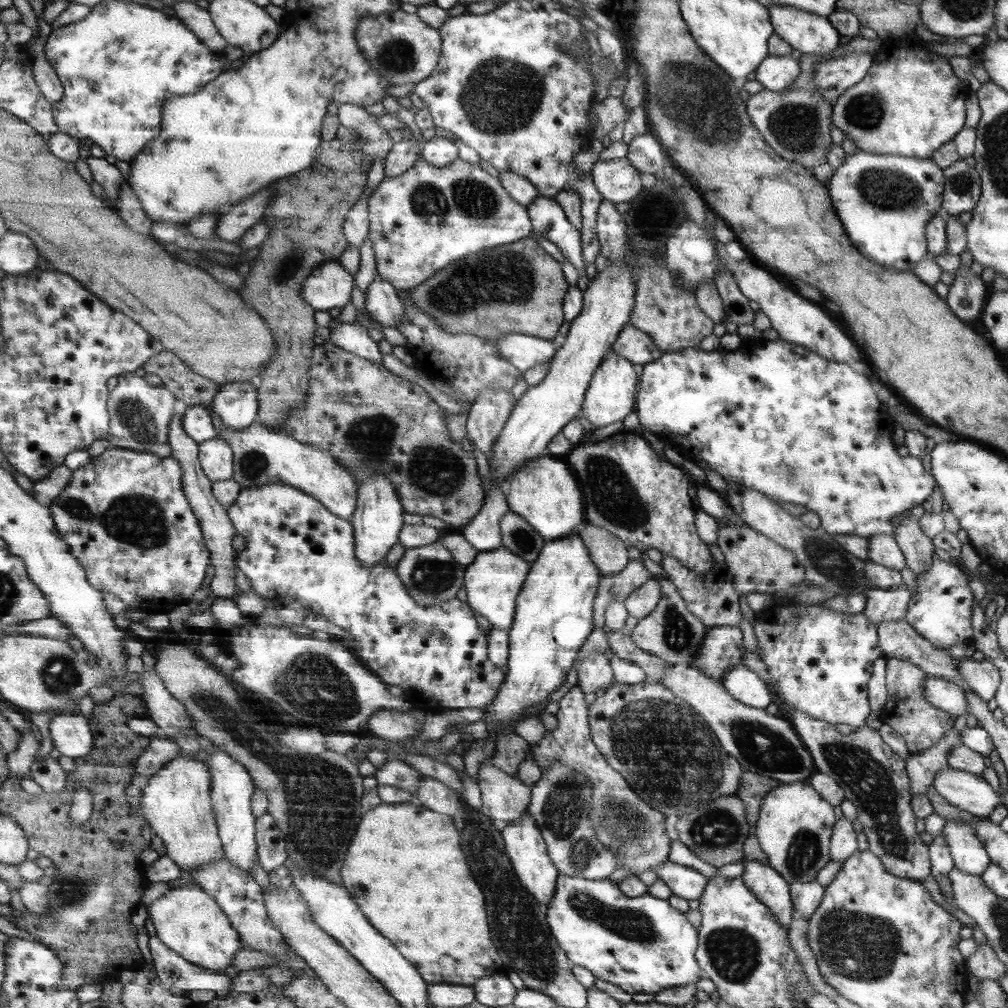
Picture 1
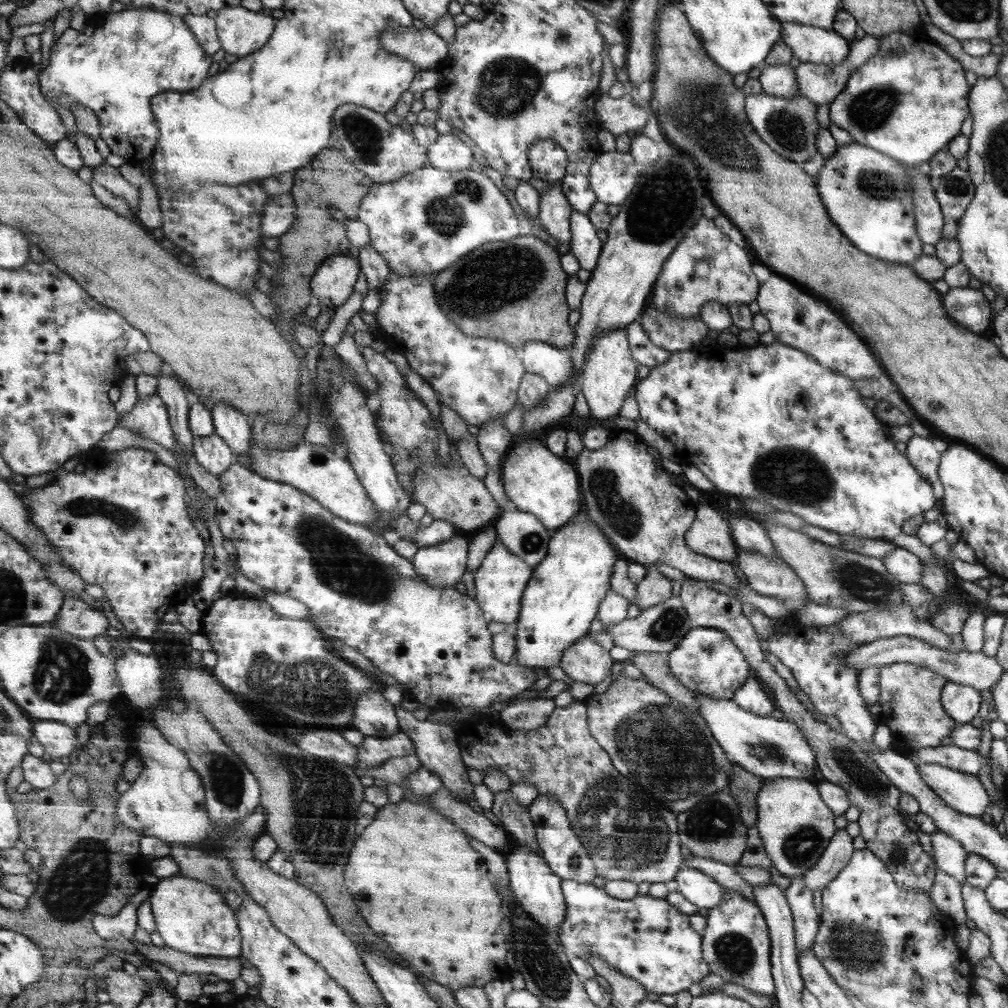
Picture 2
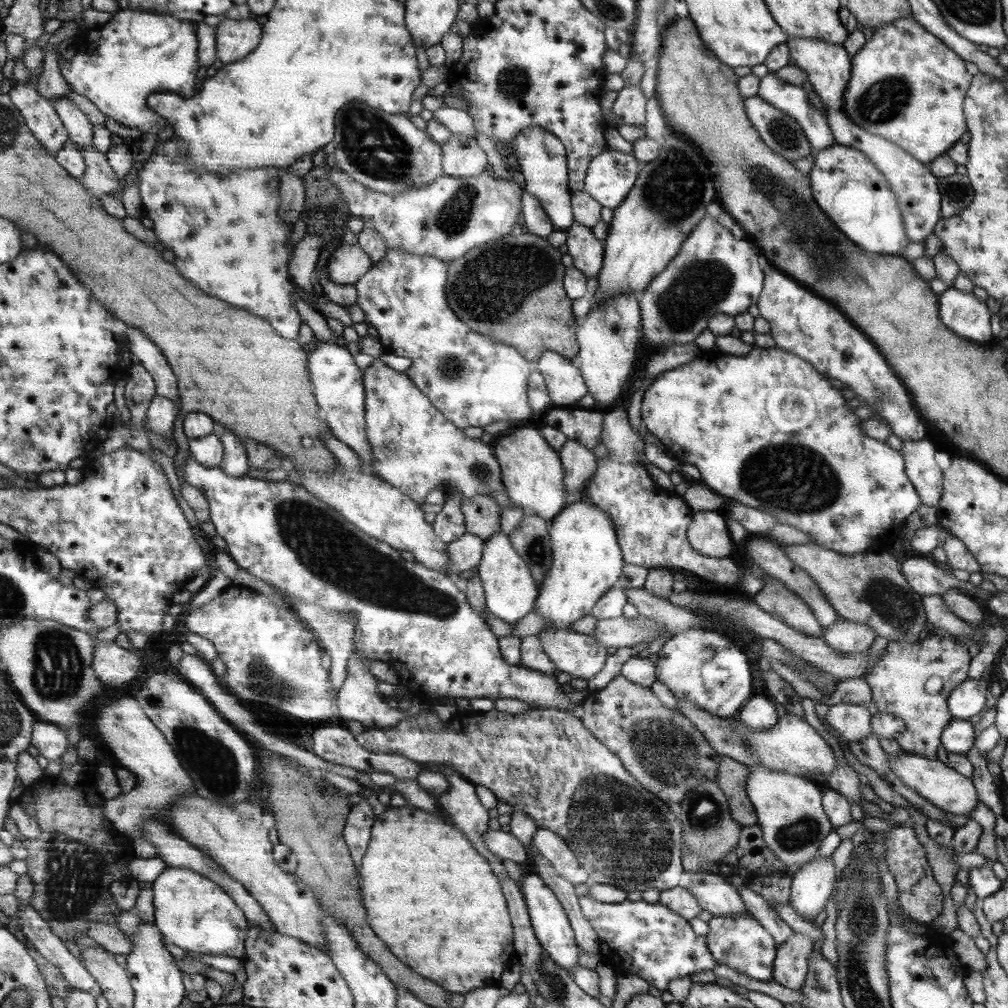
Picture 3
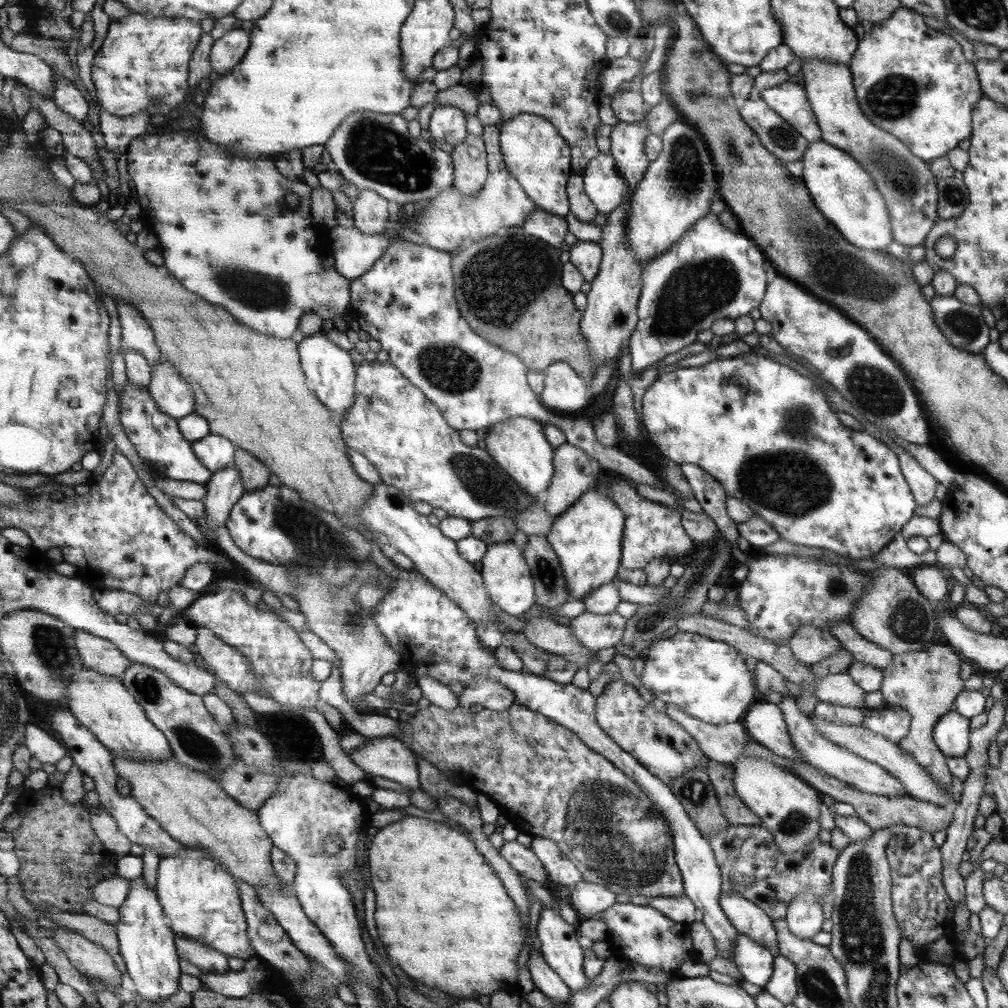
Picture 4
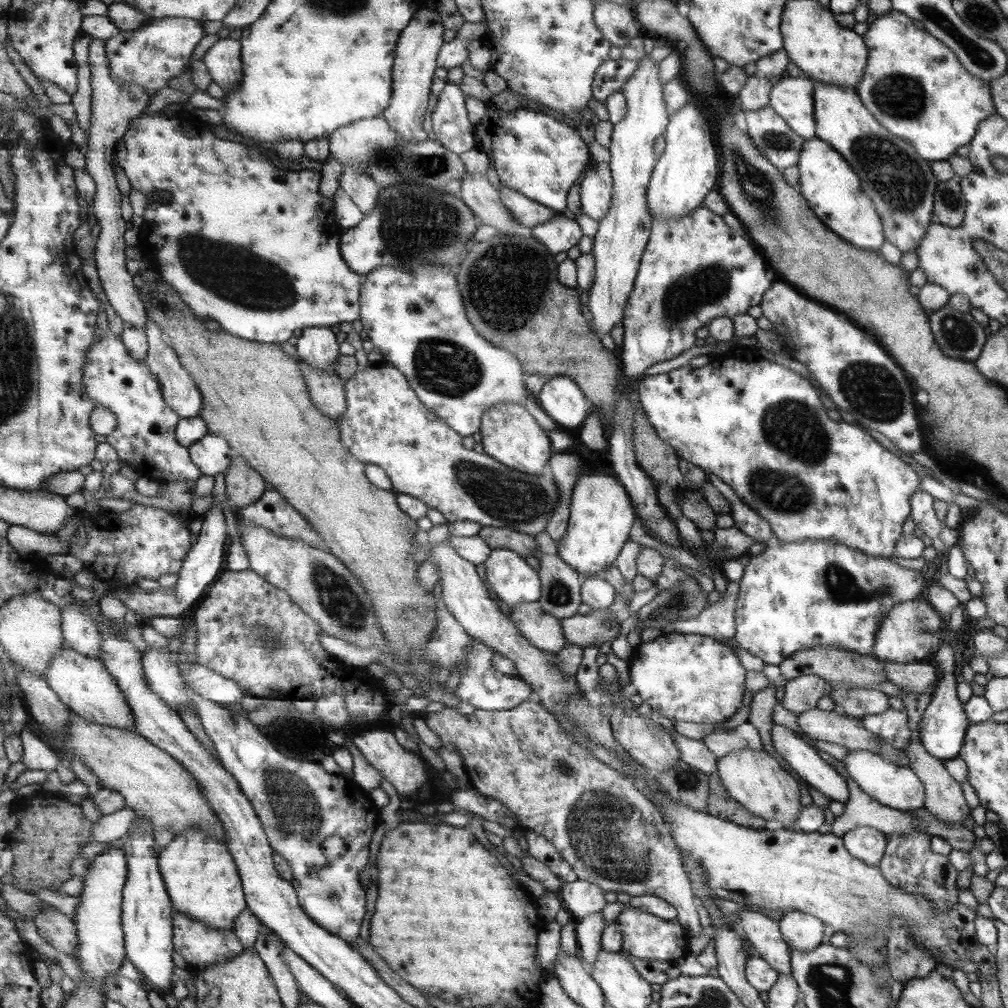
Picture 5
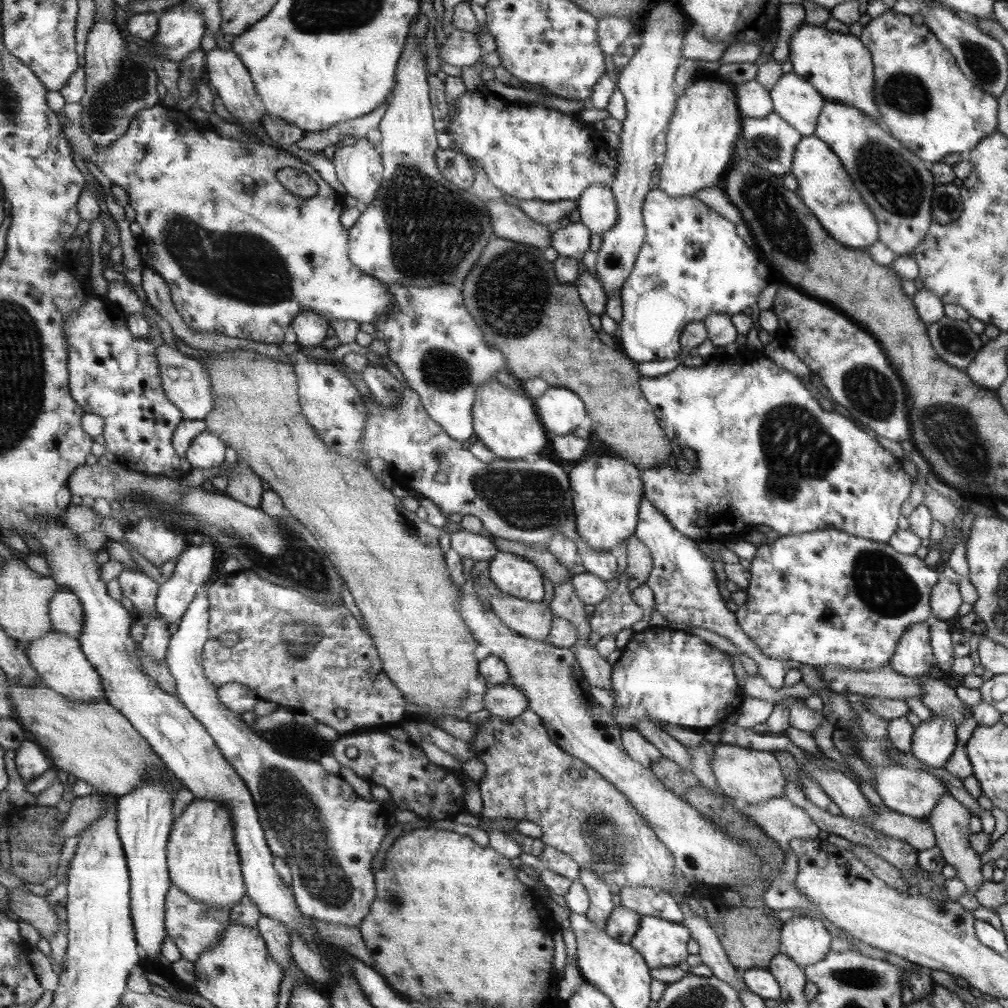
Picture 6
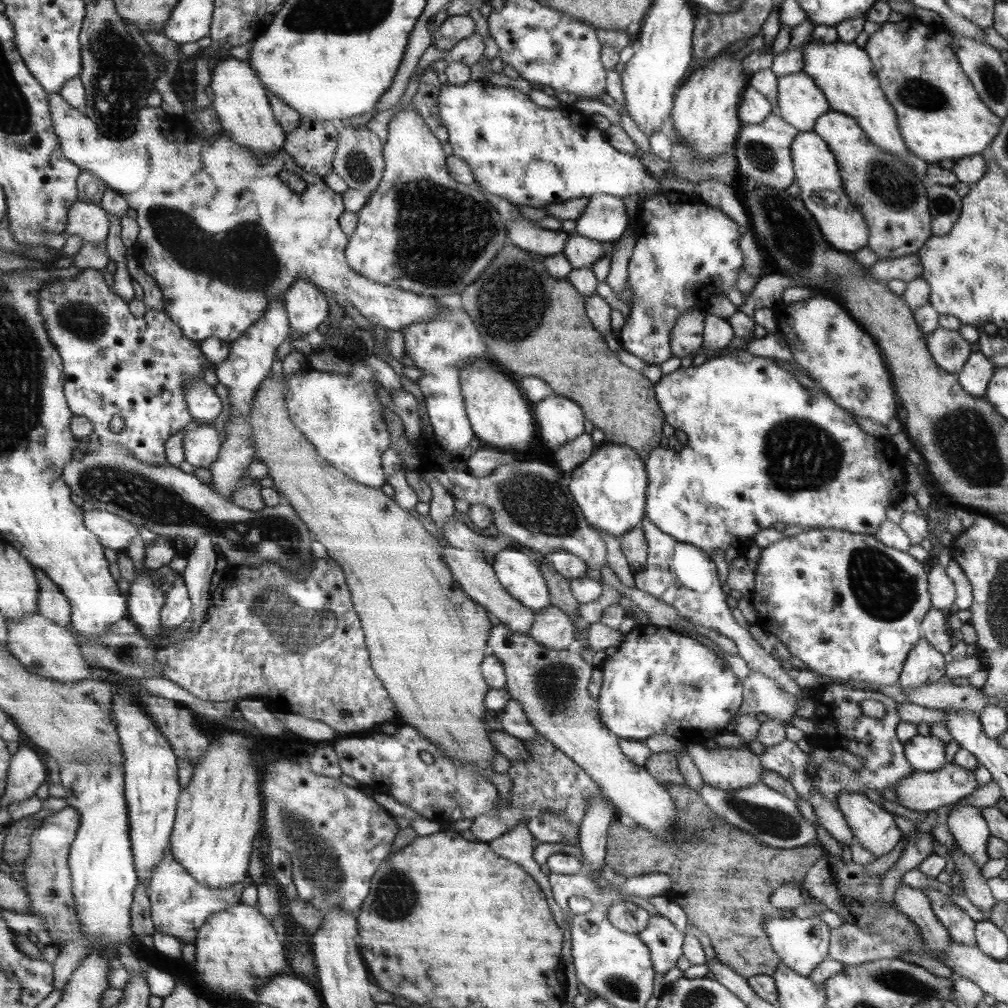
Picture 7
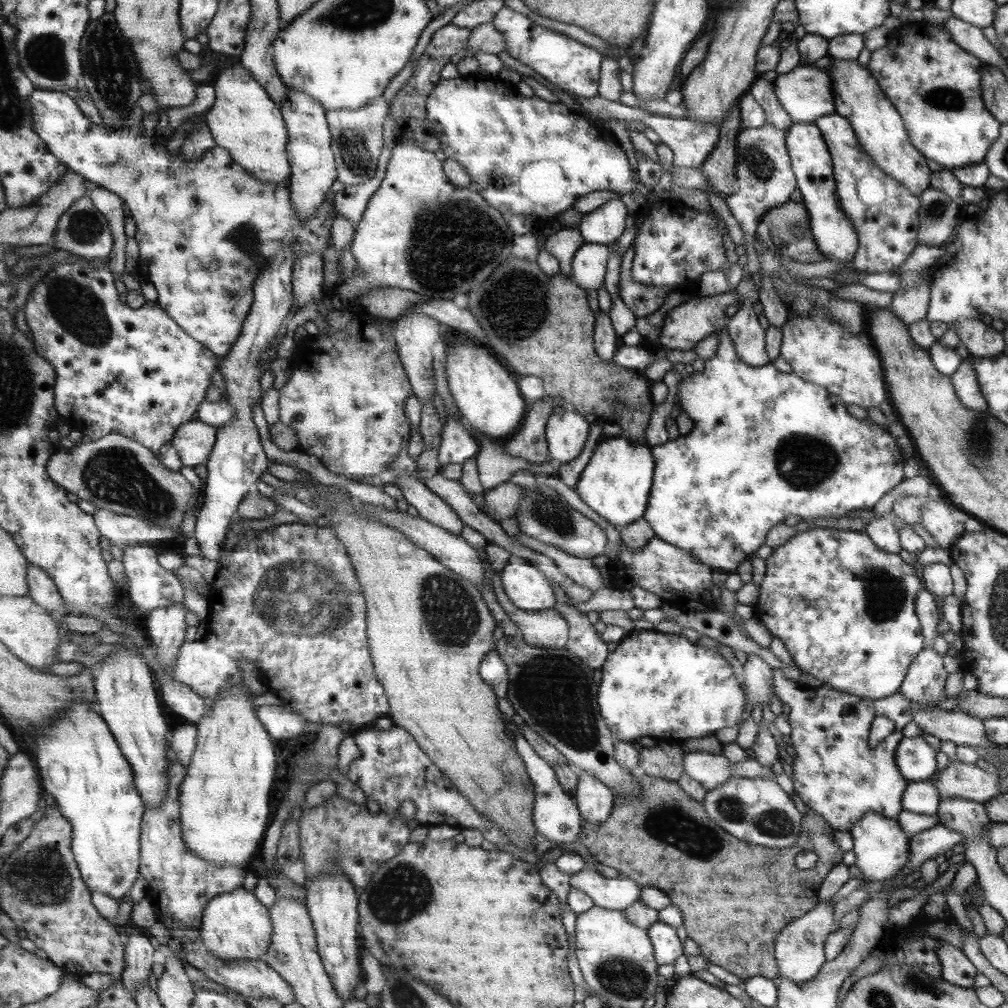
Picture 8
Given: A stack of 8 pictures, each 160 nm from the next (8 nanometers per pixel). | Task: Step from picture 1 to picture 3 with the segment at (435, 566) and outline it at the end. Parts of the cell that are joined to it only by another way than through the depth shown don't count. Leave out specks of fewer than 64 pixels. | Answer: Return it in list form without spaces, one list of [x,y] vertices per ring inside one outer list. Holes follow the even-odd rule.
[[[463,533],[457,540],[447,544],[449,563],[446,564],[446,574],[455,577],[465,570],[476,568],[483,550],[483,541],[473,534]]]

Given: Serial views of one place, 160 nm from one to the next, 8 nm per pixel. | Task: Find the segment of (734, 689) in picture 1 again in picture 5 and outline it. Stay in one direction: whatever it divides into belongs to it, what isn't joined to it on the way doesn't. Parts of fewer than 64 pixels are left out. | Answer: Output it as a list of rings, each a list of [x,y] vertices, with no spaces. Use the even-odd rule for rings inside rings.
[[[772,721],[771,744],[775,752],[787,762],[807,786],[815,788],[831,801],[844,802],[848,797],[847,783],[830,767],[811,745],[800,739],[791,729]]]

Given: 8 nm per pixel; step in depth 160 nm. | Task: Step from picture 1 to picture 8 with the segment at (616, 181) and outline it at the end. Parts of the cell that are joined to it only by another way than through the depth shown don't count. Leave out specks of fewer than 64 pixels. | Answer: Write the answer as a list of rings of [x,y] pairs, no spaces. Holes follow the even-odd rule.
[[[611,199],[590,213],[582,215],[578,232],[581,233],[584,242],[606,245],[619,238],[623,232],[626,217],[622,199]]]

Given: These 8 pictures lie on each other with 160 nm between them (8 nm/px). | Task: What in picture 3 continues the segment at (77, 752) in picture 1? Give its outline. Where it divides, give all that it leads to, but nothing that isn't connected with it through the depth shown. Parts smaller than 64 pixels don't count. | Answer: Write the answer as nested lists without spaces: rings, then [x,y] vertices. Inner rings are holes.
[[[37,722],[34,726],[32,746],[48,760],[59,760],[69,750],[68,732],[57,724]]]

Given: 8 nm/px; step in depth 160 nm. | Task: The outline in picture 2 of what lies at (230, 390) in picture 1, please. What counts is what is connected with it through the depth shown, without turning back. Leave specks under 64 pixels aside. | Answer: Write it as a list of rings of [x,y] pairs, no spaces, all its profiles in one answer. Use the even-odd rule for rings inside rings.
[[[217,404],[211,410],[216,433],[227,441],[236,456],[247,455],[254,438],[252,418],[229,404]]]

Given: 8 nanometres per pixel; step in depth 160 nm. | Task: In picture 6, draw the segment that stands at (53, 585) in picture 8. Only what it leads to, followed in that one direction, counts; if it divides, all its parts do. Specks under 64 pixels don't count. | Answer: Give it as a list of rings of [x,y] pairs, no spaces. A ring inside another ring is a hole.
[[[59,591],[50,603],[50,614],[55,630],[79,639],[85,617],[80,596],[73,591]]]

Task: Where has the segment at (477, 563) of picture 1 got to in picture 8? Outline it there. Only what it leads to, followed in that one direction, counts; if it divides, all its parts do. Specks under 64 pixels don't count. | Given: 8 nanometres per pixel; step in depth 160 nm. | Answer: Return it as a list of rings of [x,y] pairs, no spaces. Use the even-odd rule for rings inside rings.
[[[510,555],[500,570],[502,598],[521,611],[536,612],[554,608],[550,581],[526,558]]]

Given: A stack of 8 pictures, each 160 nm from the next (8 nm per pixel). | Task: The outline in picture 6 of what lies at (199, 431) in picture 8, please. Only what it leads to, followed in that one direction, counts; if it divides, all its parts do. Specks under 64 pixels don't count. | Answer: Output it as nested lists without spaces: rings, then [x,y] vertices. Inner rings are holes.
[[[208,430],[202,432],[186,452],[192,468],[219,468],[225,462],[227,443],[222,437]]]

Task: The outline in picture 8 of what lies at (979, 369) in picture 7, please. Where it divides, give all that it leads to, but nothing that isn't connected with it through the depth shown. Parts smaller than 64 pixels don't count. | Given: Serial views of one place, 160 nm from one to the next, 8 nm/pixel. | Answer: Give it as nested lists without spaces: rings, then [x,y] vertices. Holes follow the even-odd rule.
[[[963,359],[956,372],[950,377],[951,384],[954,385],[954,392],[958,400],[966,406],[967,409],[983,412],[987,410],[985,400],[981,396],[977,377],[971,368],[971,364]]]

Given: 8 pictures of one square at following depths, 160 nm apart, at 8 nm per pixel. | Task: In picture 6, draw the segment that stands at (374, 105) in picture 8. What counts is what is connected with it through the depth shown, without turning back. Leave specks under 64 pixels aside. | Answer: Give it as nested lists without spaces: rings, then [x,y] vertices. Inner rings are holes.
[[[366,139],[354,145],[343,145],[333,155],[334,169],[345,193],[355,197],[362,213],[375,198],[382,181],[382,164],[377,147]]]

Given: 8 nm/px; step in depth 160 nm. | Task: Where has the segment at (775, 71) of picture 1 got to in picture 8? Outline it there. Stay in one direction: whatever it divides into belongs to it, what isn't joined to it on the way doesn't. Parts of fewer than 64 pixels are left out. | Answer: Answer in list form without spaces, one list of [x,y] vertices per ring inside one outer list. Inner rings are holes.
[[[815,65],[793,67],[788,72],[778,74],[772,80],[772,85],[776,99],[782,109],[791,117],[792,124],[807,124],[835,112],[833,85],[829,73]]]

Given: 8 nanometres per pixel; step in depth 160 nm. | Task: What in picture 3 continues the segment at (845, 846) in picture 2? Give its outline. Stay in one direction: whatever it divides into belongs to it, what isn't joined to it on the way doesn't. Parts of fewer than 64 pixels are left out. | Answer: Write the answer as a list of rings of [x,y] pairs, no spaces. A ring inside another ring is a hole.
[[[831,856],[806,862],[790,882],[789,901],[793,910],[804,918],[815,918],[834,890],[835,866]]]

